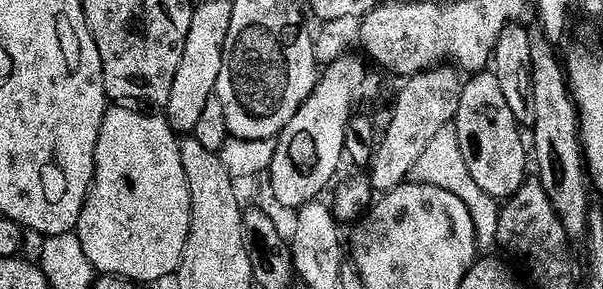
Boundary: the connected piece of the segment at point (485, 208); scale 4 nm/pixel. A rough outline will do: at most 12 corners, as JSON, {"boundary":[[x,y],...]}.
{"boundary":[[455,126],[417,157],[417,183],[453,193],[476,248],[496,246],[500,200],[473,181]]}

